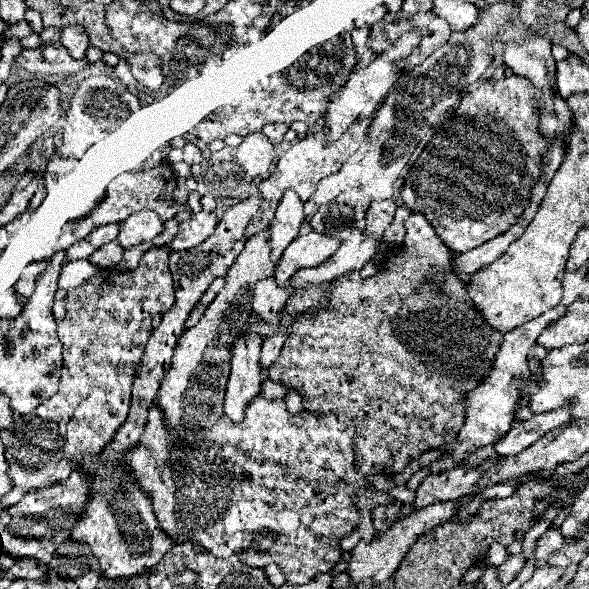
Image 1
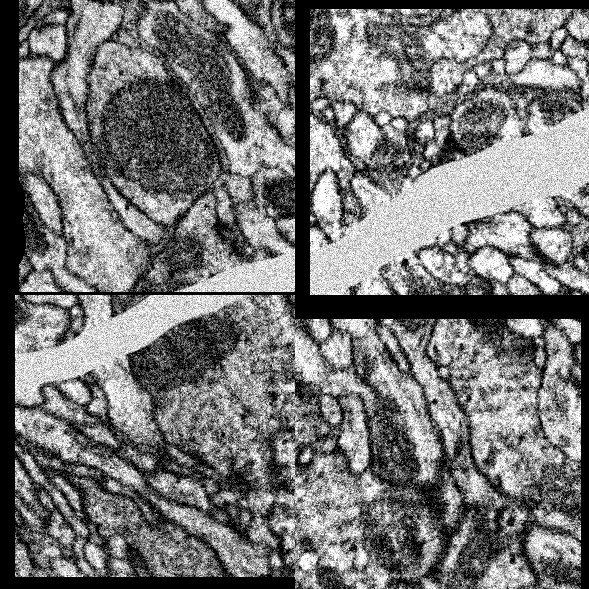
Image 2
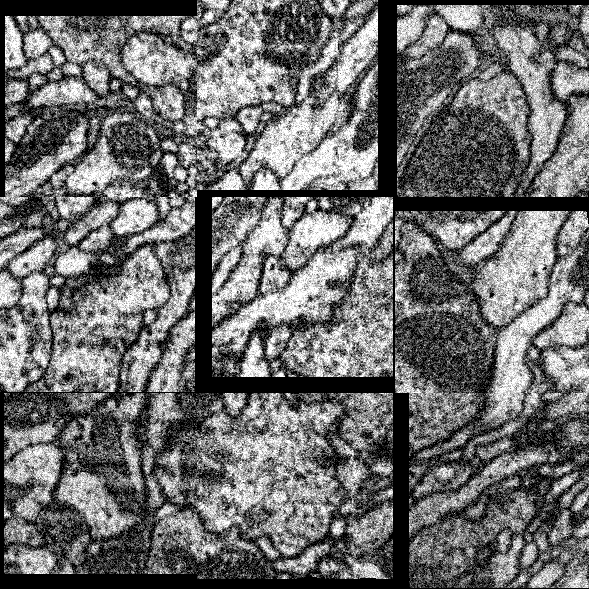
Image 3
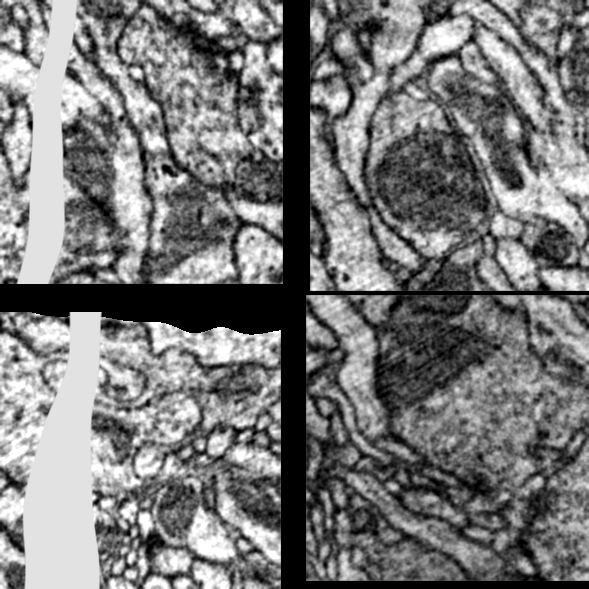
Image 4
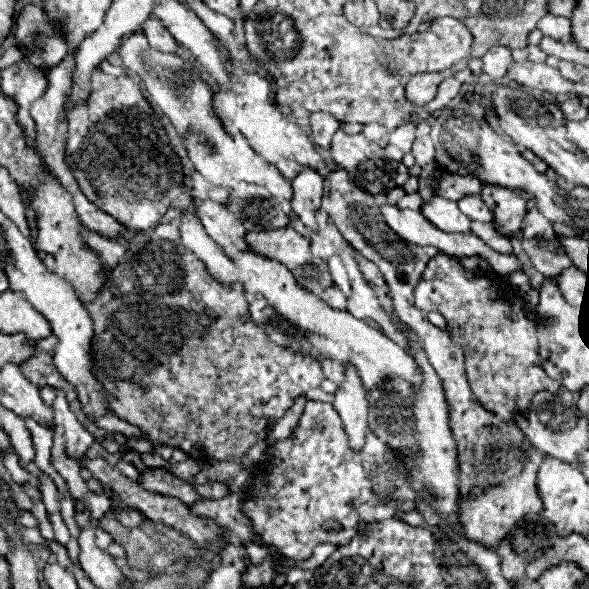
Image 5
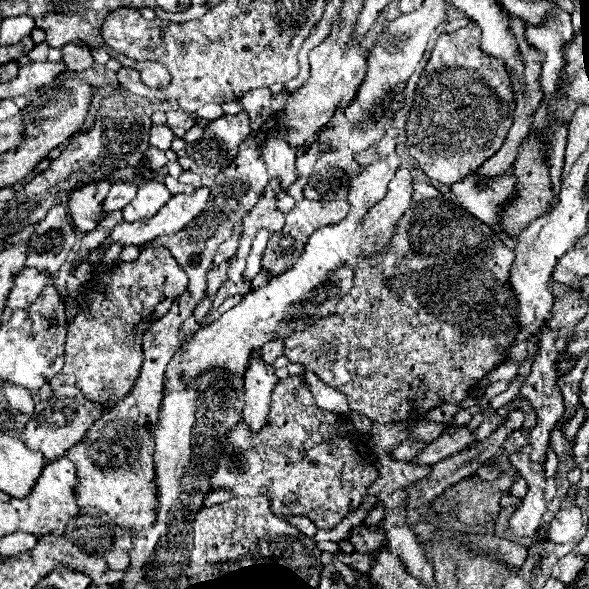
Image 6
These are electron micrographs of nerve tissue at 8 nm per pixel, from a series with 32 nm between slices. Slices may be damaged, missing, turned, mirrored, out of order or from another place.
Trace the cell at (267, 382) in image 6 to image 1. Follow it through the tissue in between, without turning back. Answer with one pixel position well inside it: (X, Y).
(244, 382)

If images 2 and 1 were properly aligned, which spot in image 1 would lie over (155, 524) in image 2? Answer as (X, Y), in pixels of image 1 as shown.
(463, 526)

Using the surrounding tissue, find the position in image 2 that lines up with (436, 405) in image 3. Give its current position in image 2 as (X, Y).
(198, 423)

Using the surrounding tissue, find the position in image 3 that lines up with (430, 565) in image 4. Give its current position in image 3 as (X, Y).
(436, 540)

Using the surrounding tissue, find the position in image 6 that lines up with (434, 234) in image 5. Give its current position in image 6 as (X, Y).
(158, 221)

